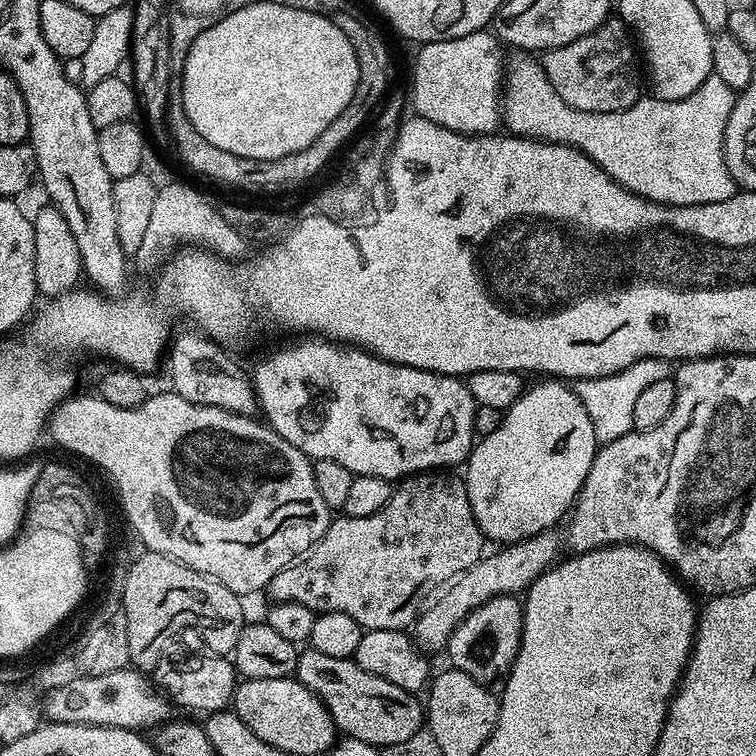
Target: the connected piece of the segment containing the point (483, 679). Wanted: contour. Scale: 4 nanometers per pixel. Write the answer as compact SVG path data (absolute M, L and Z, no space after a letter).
M515 595L495 596L482 602L450 634L446 655L452 659L451 667L470 674L470 678L485 686L503 681L520 649L523 625L524 605Z

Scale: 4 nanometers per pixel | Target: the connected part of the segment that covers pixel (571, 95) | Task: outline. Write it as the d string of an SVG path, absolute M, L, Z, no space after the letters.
M609 18L592 33L578 37L569 45L545 51L542 56L544 73L550 78L550 86L558 90L558 98L583 112L621 112L634 106L642 96L642 72L636 69L636 60L638 64L630 29L619 18Z

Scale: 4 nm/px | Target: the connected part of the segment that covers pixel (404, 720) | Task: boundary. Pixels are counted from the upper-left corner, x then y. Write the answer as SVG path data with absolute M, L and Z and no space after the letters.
M308 646L300 652L294 676L324 703L345 737L372 744L378 750L404 743L425 727L425 705L421 701L419 704L413 693L370 674L370 670L362 670L355 659L330 658Z

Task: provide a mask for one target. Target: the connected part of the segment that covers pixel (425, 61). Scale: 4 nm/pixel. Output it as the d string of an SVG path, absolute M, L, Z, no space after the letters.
M491 31L422 44L418 51L412 64L410 92L410 108L415 115L466 136L492 134L501 127L505 49Z

